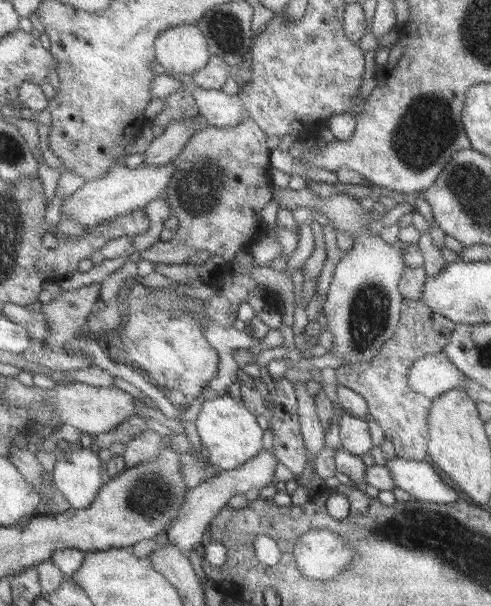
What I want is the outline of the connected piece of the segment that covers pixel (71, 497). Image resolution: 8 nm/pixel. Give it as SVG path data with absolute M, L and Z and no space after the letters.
M73 447L66 459L55 462L52 480L71 509L89 509L103 486L103 460L90 448Z

